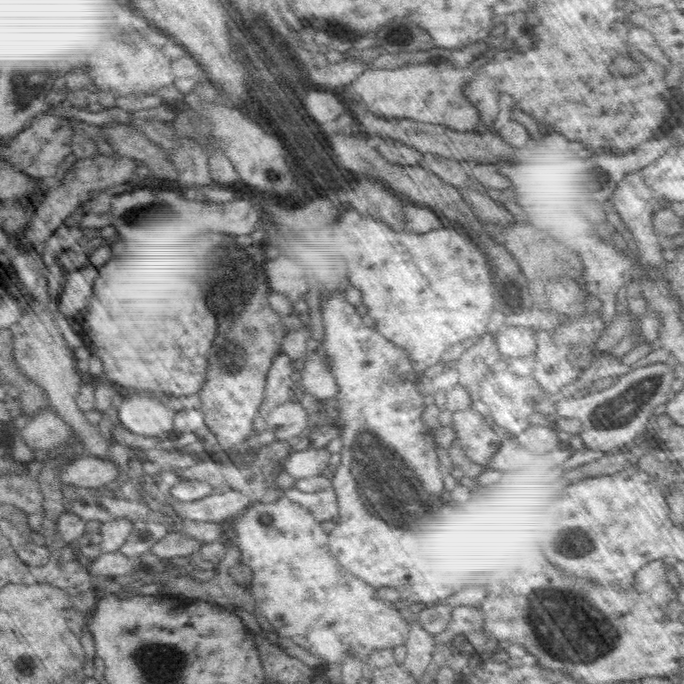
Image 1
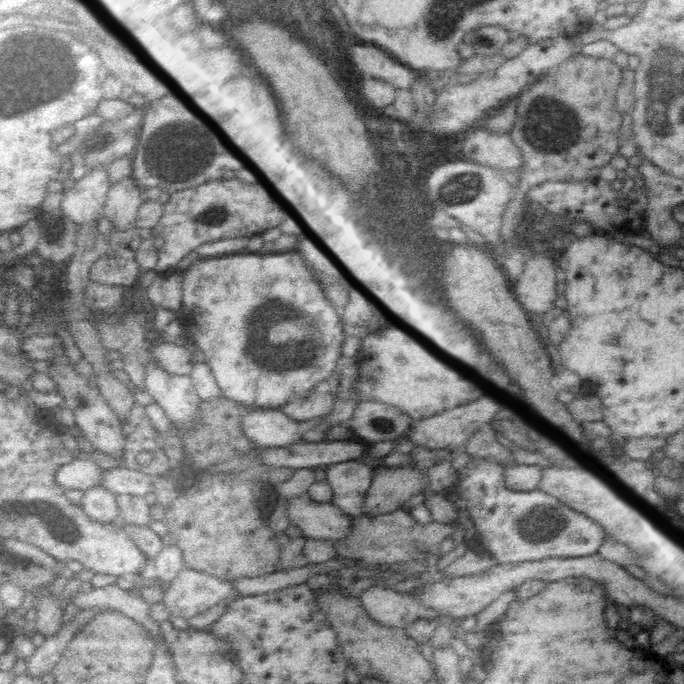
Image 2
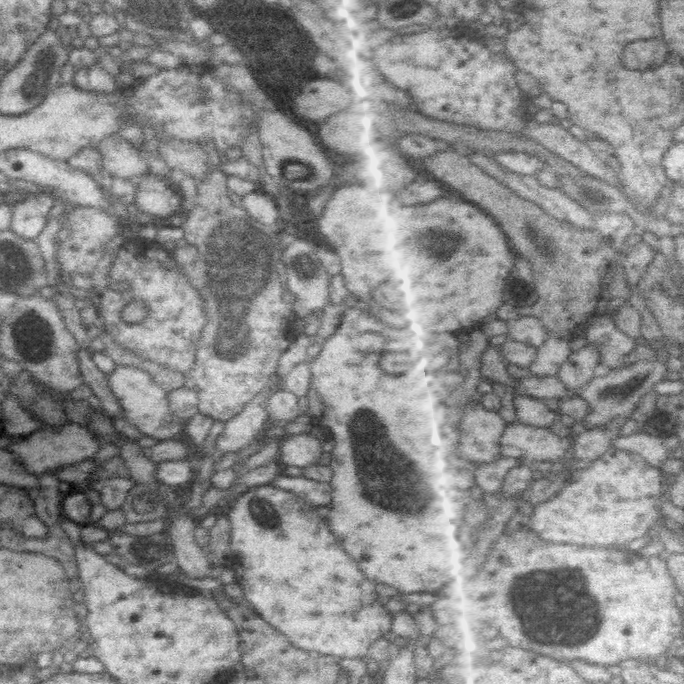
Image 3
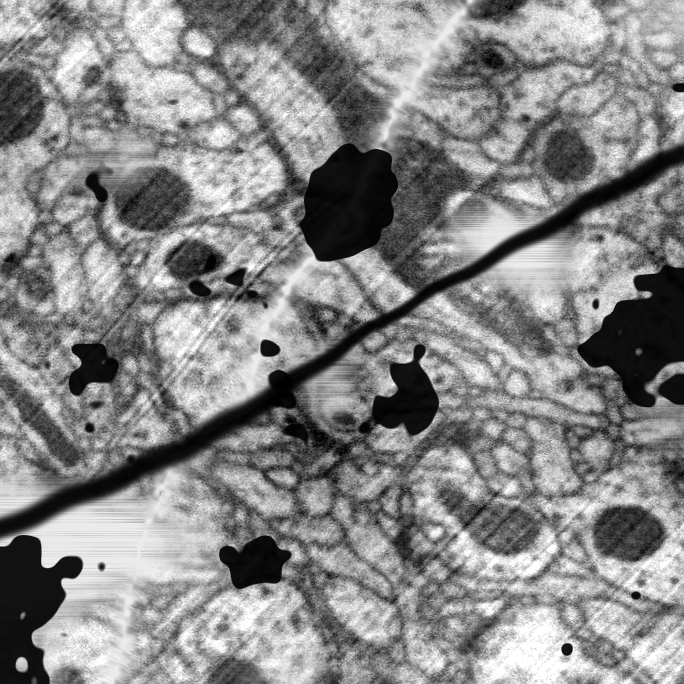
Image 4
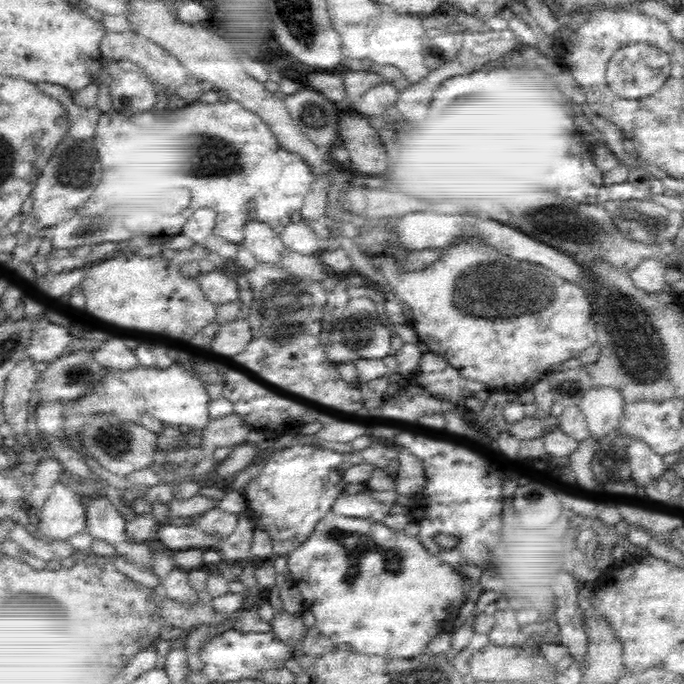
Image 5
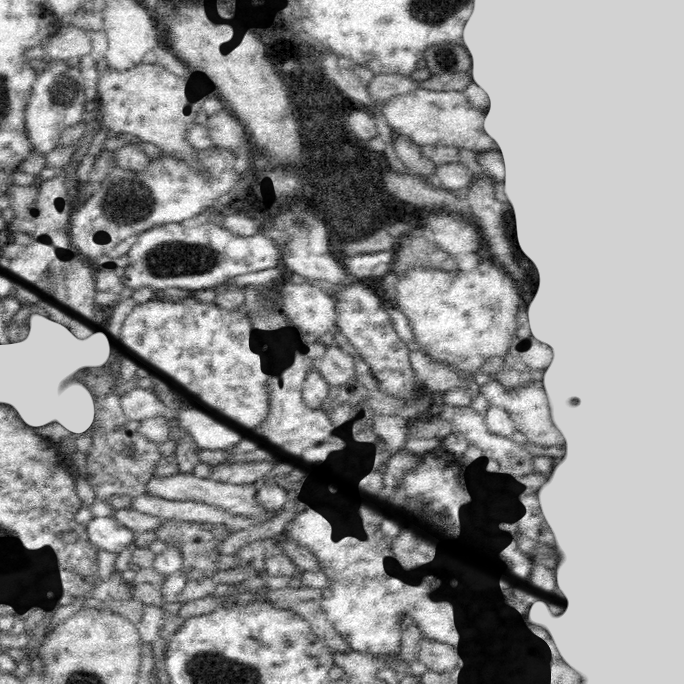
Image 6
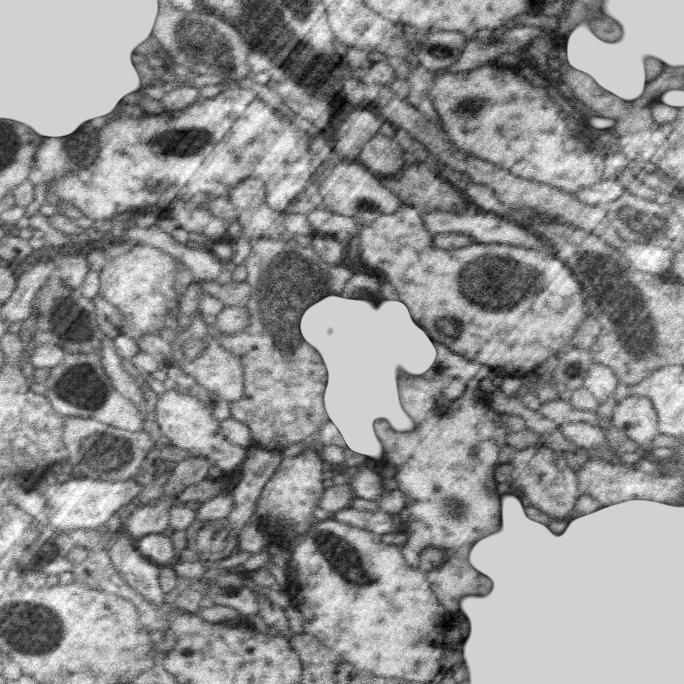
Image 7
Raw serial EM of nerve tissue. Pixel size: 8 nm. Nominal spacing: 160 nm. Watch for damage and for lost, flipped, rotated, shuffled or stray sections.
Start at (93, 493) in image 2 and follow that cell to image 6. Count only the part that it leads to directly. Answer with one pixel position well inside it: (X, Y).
(105, 533)

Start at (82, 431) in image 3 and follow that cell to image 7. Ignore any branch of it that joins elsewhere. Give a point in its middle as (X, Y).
(81, 503)

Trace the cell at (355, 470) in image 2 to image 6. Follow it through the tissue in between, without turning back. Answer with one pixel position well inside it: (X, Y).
(366, 603)

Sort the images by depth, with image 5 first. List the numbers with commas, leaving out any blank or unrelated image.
5, 7, 3, 1, 6, 4, 2

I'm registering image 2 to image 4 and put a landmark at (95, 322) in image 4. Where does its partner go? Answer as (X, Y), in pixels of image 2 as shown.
(116, 273)

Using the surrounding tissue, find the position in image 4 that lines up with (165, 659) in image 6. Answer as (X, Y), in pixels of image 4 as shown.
(162, 639)

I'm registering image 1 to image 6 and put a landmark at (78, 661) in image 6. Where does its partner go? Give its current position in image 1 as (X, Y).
(16, 643)

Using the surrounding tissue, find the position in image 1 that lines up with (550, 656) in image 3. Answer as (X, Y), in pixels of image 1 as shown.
(565, 674)

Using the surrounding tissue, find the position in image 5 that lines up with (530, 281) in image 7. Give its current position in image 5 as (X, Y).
(526, 291)

